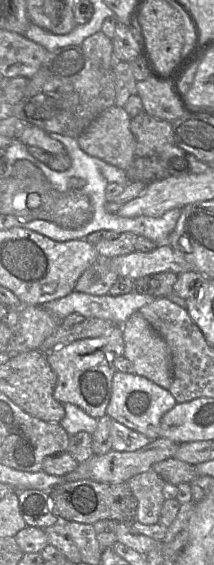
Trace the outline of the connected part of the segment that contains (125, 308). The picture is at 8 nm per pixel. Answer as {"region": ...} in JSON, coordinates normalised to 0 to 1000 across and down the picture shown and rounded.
{"region":[[[341,515],[318,522],[196,540],[276,566],[360,554],[397,563],[467,563],[570,577],[631,552],[715,535],[706,522],[617,515],[598,520],[444,524]]]}

